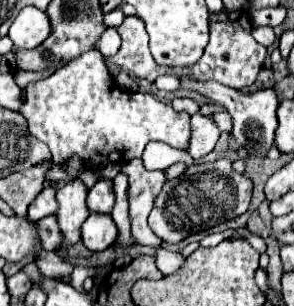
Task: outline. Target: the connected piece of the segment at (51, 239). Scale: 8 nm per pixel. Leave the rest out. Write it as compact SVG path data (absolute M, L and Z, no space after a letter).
M55 215L39 221L37 225L39 225L39 241L43 243L43 249L45 251L55 251L57 245L61 243L61 233L59 233Z

